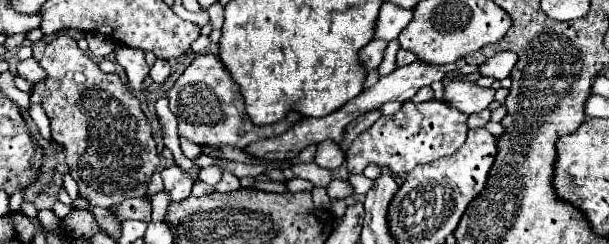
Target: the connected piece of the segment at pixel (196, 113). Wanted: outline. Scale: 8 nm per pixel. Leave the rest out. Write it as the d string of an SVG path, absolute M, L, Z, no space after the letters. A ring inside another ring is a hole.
M197 55L191 65L183 71L183 75L175 81L171 87L169 95L169 109L179 121L179 135L195 141L197 145L233 145L243 149L245 145L267 139L267 137L277 137L283 131L287 131L295 119L303 119L299 113L291 111L287 119L275 123L275 125L265 125L265 127L255 127L251 125L251 119L245 113L243 97L239 93L239 87L231 83L231 77L227 69L223 69L223 63L219 61L217 55Z

